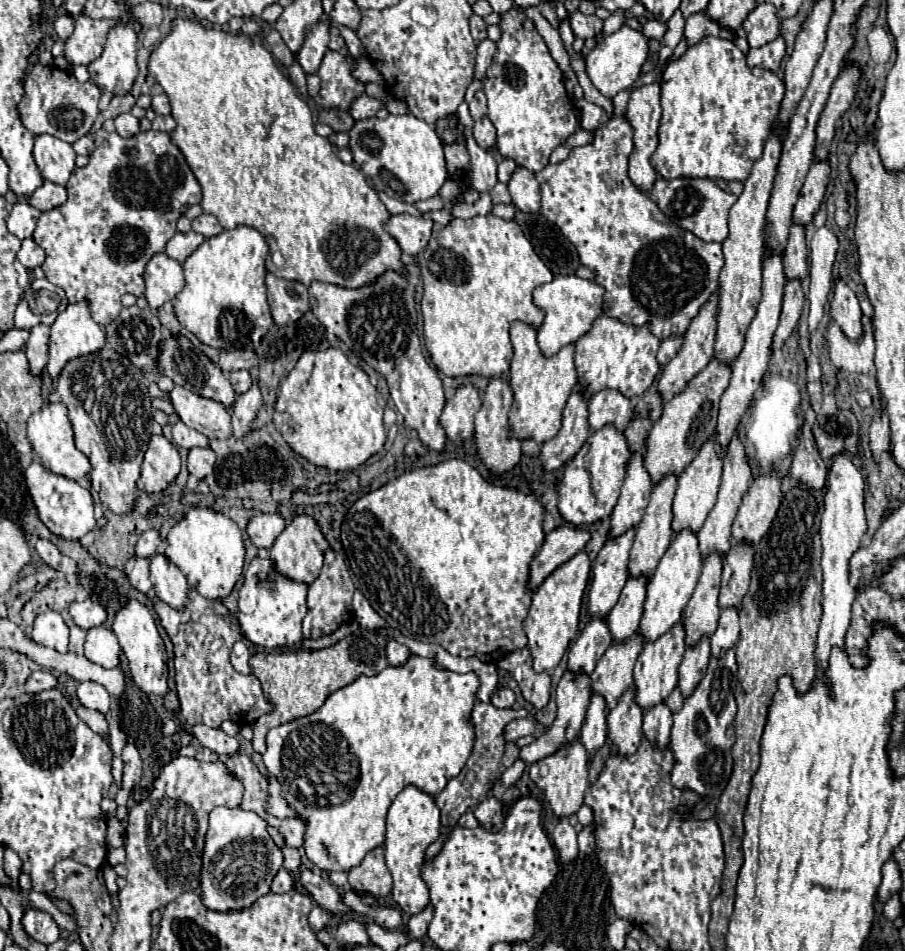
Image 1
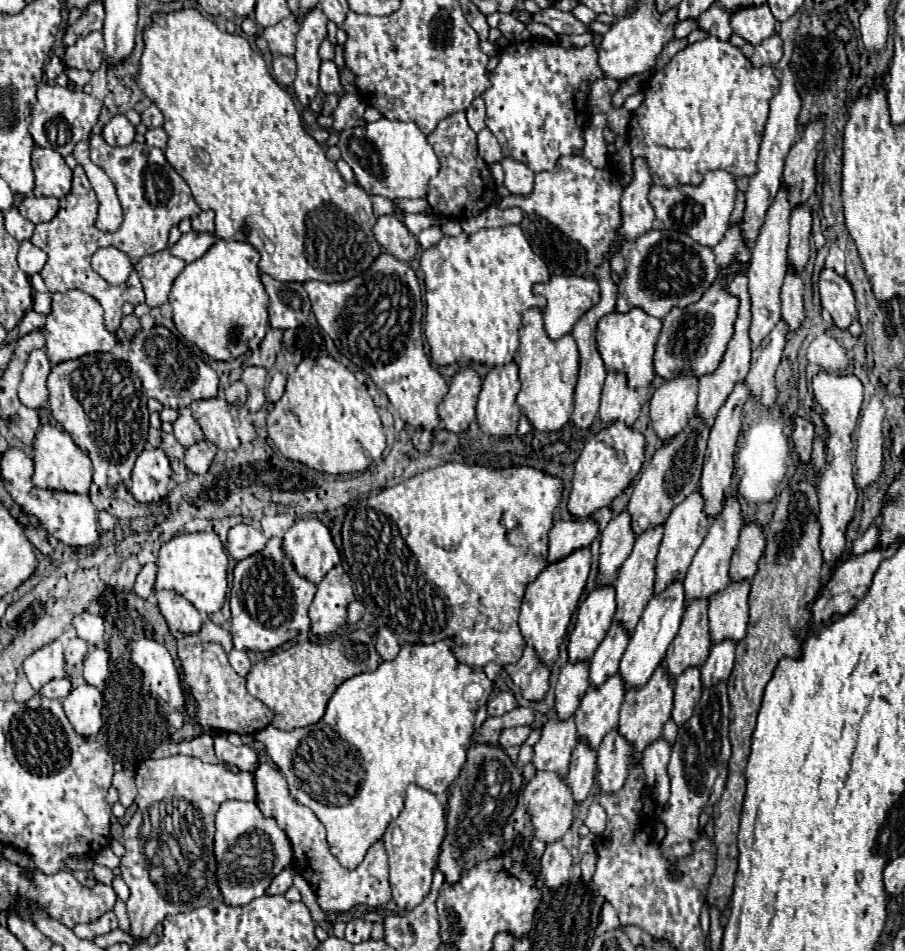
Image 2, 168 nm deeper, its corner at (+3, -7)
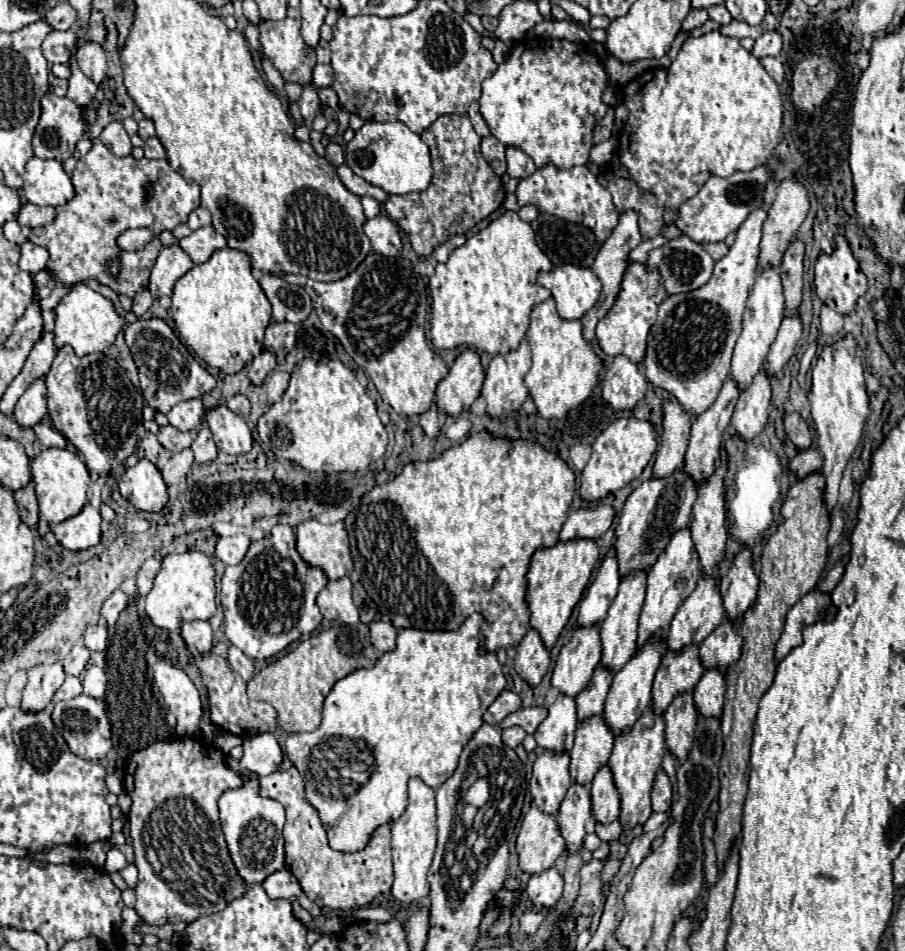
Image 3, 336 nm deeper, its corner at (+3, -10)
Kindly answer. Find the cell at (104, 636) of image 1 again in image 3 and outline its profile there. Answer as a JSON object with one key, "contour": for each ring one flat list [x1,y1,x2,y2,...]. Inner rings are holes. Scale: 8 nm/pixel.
{"contour":[[86,666,82,686,84,686,84,694,88,694,92,698,102,698,104,690,106,690,106,674,104,674,104,670,98,668,98,666]]}

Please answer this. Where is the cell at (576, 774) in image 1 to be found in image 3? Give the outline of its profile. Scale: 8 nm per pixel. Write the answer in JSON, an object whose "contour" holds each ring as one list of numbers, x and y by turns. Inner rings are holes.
{"contour":[[530,806,516,840,522,872,534,874,554,866,564,848,566,844,558,826,558,816,540,812,540,808]]}

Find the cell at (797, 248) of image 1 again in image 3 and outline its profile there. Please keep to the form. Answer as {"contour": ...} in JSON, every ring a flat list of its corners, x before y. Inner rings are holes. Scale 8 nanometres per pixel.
{"contour":[[792,314,792,316,784,316,782,320,782,326,776,334,776,340,770,348,770,354,768,354,768,376,774,376,788,360,790,356,794,354,794,348,798,344,802,336,802,318,800,314]]}

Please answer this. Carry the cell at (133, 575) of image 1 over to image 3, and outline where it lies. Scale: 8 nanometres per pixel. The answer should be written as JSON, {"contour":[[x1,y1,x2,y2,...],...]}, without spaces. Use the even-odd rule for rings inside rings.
{"contour":[[150,558,144,562,144,566,138,572,138,592,146,596,152,590,152,582,160,570,160,562,156,558]]}

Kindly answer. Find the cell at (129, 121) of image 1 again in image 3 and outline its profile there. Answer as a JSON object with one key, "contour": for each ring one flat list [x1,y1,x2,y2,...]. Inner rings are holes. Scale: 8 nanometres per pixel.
{"contour":[[112,122,108,124,108,128,104,128,104,132,100,134,100,142,112,150,116,156,128,156,132,152,132,144,130,144,130,136,126,134,122,122]]}

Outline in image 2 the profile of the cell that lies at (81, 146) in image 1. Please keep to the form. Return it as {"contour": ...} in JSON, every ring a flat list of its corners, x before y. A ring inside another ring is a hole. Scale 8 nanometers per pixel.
{"contour":[[80,141,74,149,74,159,86,169,86,175,98,198,96,227,102,231,116,231,122,225,122,207,116,189,107,174,88,157,88,141]]}

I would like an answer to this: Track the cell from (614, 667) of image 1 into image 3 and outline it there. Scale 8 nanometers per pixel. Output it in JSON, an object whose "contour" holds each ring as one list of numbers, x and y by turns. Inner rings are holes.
{"contour":[[590,716,578,722,576,740,570,750,570,776,580,784,590,784,600,766,610,758,614,746,612,728,604,716]]}

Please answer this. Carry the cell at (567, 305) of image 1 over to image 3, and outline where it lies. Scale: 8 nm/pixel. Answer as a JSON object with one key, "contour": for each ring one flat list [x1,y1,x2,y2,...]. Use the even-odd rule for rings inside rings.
{"contour":[[570,264,540,272,536,282,552,292,558,314,564,320,582,318,596,304,602,290,598,276,590,268]]}

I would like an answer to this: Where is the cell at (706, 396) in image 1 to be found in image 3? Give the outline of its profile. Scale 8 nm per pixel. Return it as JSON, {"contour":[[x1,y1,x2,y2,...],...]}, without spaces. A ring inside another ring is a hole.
{"contour":[[682,468,676,470,672,476,656,478,642,482,634,492,628,496,620,522,616,528,616,554,618,554,618,566,620,574,628,574,632,570,650,570,660,552,670,542,672,534,684,526,690,524,690,510,696,502,698,482,696,478,688,476]]}

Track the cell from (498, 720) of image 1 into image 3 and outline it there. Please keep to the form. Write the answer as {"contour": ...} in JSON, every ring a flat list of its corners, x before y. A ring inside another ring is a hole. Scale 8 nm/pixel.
{"contour":[[520,708,516,712,512,712,510,716,506,716,498,728,500,730,506,730,510,726,520,726,524,728,528,734,534,734,534,730,538,728,538,724,546,718,546,708]]}

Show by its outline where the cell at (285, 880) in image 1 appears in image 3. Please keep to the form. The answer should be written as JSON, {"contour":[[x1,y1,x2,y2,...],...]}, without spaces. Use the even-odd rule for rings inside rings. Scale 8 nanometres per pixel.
{"contour":[[282,868,282,870,274,872,274,874,270,874,262,882,262,888,266,890,266,894,270,898,292,900,292,898,298,898,302,894,302,888,300,888,298,880,292,876,292,872,288,872,288,868]]}

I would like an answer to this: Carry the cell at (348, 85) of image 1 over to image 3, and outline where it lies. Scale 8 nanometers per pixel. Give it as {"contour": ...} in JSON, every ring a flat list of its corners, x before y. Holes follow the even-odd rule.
{"contour":[[316,64,314,66,314,72,312,72,314,86,326,88,326,86,332,86,332,80,334,80,334,72,332,72,330,64]]}

